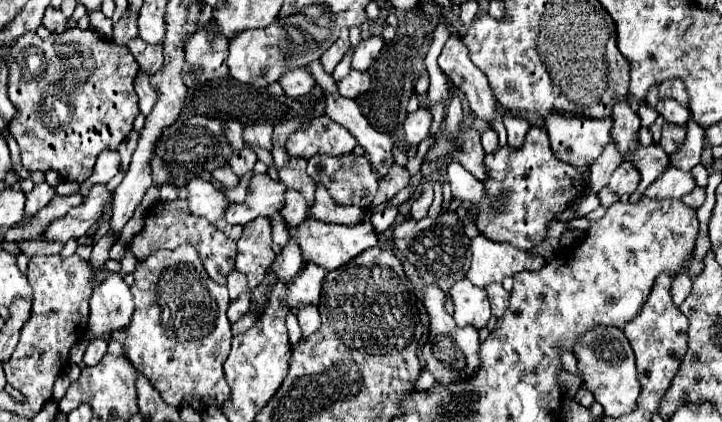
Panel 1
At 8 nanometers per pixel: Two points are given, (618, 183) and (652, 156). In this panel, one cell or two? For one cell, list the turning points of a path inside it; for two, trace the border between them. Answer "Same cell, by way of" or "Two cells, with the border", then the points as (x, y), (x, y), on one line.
Two cells, with the border (630, 196), (637, 190), (637, 187), (639, 186), (641, 180), (639, 170), (637, 169), (637, 167), (635, 167), (634, 161)

